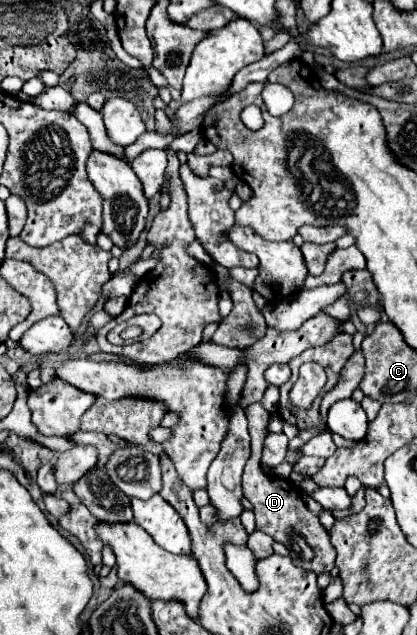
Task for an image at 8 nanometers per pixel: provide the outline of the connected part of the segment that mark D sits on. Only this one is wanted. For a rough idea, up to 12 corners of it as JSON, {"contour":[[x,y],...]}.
{"contour":[[248,406],[242,492],[256,528],[296,566],[332,570],[336,552],[290,480],[260,472],[270,414]]}

